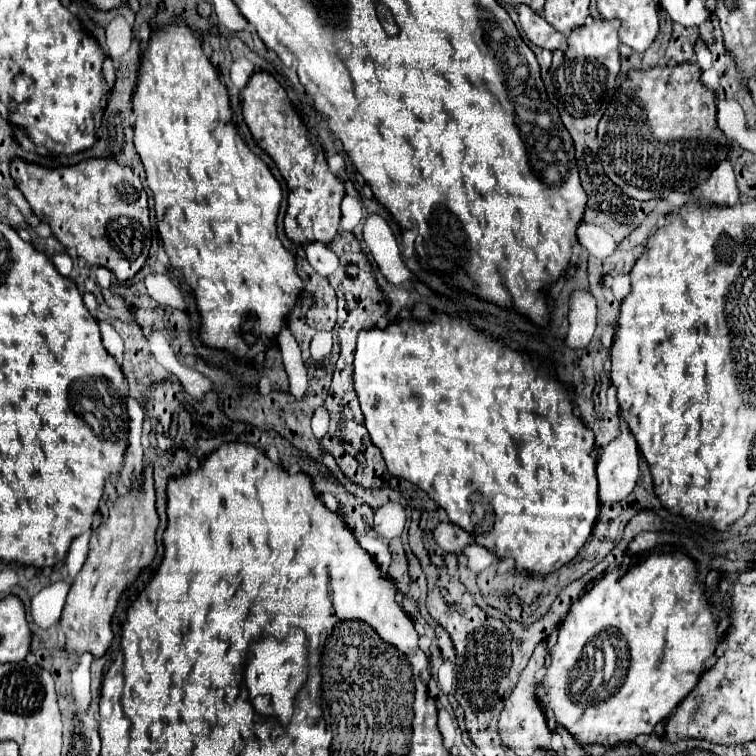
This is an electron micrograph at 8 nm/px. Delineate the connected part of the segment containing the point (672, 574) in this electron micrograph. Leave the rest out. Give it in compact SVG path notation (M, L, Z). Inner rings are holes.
M655 551L627 571L617 569L605 573L571 605L563 619L557 645L549 651L551 665L543 679L547 695L541 701L555 713L555 723L563 725L583 745L605 745L607 741L611 745L631 743L637 735L653 733L655 725L669 717L697 687L705 671L705 659L715 655L717 643L717 619L705 595L705 585L697 581L697 563L689 555L677 551Z

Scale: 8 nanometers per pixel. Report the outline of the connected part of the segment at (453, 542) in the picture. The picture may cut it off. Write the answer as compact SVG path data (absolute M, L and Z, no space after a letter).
M439 523L435 529L435 541L443 551L449 553L461 553L469 543L473 543L473 535L469 535L465 529L457 527L455 523Z

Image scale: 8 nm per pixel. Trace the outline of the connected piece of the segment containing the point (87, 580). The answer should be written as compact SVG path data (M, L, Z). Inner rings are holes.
M147 465L139 477L139 483L133 483L133 487L129 487L125 495L117 495L117 499L107 499L107 509L109 511L103 517L101 525L91 535L87 561L73 579L61 615L65 647L75 655L81 655L85 651L95 657L105 655L113 641L111 617L117 605L117 597L127 585L135 581L139 571L153 561L155 531L159 525L159 517L155 511L153 467Z

